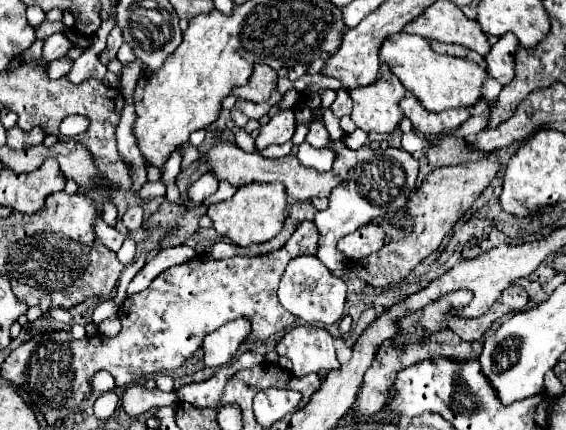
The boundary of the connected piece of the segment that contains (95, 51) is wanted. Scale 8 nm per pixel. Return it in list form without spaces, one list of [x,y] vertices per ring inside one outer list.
[[[94,36],[90,48],[86,48],[84,54],[74,60],[74,66],[72,66],[72,70],[68,72],[68,76],[70,76],[70,80],[72,80],[74,84],[80,84],[80,82],[84,82],[84,80],[88,80],[88,78],[96,78],[96,80],[100,81],[104,80],[108,68],[106,68],[104,64],[100,64],[100,60],[98,60],[100,42],[102,42],[102,40],[100,40],[98,36]]]

